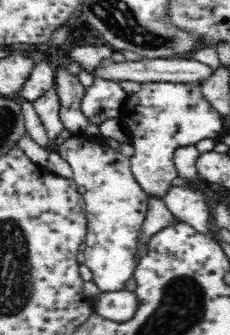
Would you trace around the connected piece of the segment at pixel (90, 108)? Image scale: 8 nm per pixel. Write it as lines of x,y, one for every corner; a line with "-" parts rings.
94,78
81,100
81,110
88,124
99,126
106,120
119,119
125,111
127,95
116,81

